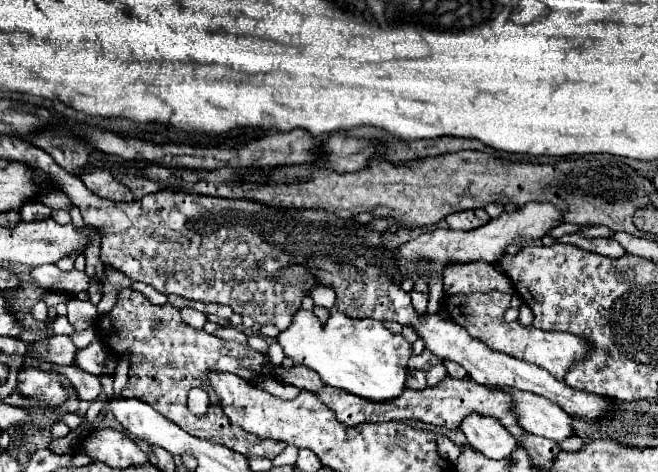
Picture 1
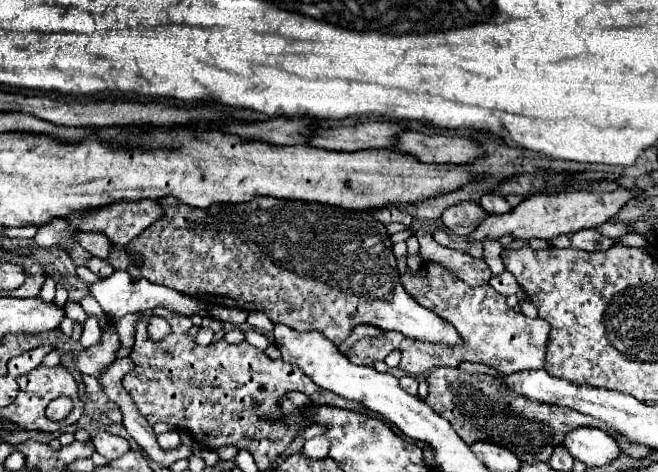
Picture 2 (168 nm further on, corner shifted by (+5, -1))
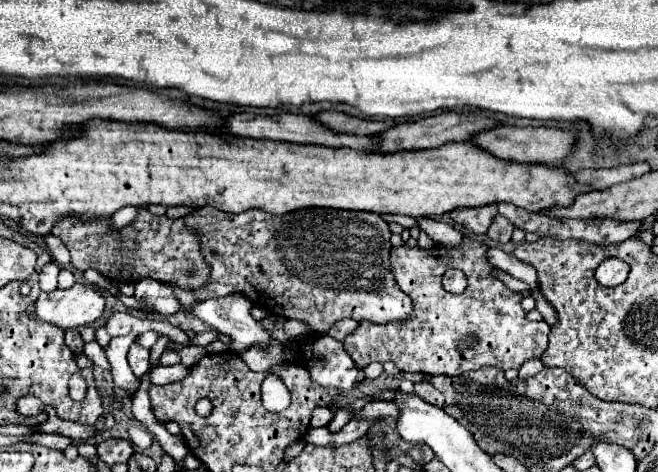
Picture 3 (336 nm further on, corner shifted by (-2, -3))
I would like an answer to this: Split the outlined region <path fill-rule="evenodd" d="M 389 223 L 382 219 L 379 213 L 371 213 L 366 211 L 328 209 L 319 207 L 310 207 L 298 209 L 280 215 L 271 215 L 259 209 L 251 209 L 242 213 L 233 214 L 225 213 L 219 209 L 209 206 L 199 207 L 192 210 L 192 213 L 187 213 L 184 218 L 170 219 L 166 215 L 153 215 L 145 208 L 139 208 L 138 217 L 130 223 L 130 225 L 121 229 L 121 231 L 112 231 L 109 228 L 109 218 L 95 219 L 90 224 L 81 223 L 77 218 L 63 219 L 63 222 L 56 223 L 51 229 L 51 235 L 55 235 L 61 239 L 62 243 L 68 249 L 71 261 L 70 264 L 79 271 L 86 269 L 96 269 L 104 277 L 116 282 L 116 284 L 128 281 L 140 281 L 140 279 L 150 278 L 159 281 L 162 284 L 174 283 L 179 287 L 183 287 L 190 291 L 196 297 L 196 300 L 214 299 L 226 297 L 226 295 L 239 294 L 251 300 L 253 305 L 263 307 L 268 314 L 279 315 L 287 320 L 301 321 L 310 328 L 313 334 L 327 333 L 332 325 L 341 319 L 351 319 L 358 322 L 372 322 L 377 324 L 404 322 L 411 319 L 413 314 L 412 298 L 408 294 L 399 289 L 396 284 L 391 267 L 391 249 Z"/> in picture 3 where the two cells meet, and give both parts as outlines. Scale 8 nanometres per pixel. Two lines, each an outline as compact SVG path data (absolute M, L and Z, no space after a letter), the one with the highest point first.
M205 206L193 209L192 213L187 213L183 219L188 227L196 231L202 258L204 258L206 266L209 267L209 276L205 285L190 290L190 293L196 297L196 300L214 299L234 294L243 295L246 299L251 300L253 305L263 307L268 314L279 315L287 320L301 321L305 326L310 328L313 334L327 333L327 331L332 328L332 325L341 319L385 324L404 322L404 320L411 319L412 317L412 298L409 298L408 294L399 289L398 284L396 284L396 278L394 278L392 272L391 249L393 249L393 246L392 243L390 243L391 233L388 228L389 223L382 219L379 213L310 207L280 215L271 215L259 209L251 209L242 213L233 214Z
M147 207L139 208L138 217L121 231L110 230L109 218L95 219L90 224L69 218L56 223L51 235L64 243L74 268L82 272L96 269L116 284L150 278L162 284L174 283L190 291L205 285L208 280L209 267L202 258L196 231L188 227L183 218L156 217Z

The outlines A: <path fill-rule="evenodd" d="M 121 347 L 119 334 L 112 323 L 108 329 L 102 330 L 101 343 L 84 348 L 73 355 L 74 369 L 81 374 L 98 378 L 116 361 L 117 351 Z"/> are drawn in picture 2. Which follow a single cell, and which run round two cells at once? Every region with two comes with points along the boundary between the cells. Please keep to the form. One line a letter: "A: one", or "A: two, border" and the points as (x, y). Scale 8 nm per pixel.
A: one

